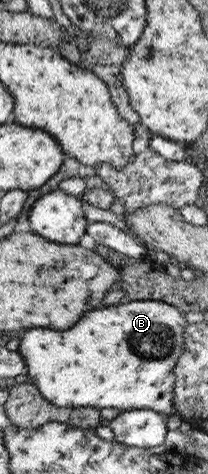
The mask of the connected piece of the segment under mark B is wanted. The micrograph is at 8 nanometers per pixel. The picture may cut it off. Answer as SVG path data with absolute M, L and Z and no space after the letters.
M140 300L129 301L120 305L112 305L106 309L96 309L92 313L86 313L74 327L66 329L66 331L50 331L50 329L40 329L40 327L32 327L28 329L18 345L18 353L24 365L26 365L25 373L32 385L40 391L40 395L44 399L48 399L50 403L58 408L94 408L94 409L120 409L120 411L150 409L163 416L179 417L174 408L173 400L173 385L174 385L174 372L176 360L179 358L183 346L183 327L186 321L183 318L182 312L178 311L175 307L168 305L162 301Z

